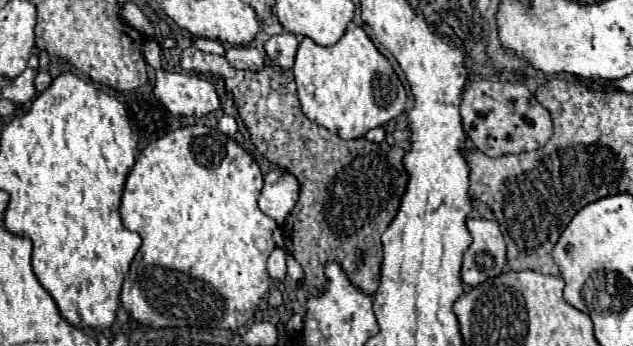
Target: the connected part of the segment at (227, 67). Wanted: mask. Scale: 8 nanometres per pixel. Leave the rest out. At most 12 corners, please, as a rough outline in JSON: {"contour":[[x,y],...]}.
{"contour":[[277,66],[219,74],[251,142],[301,184],[285,224],[305,282],[323,264],[375,294],[381,234],[407,172],[399,146],[311,122]]}

